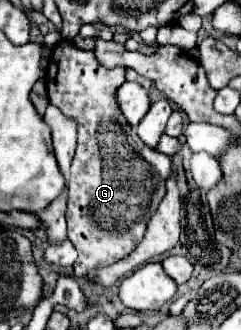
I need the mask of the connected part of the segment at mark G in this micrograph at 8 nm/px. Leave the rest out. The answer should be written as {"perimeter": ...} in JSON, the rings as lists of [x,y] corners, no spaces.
{"perimeter":[[[59,41],[53,47],[49,67],[45,73],[47,97],[49,103],[59,107],[65,115],[73,117],[79,125],[79,141],[77,153],[71,163],[71,177],[69,177],[69,197],[67,197],[67,237],[75,245],[79,257],[73,265],[75,277],[85,279],[89,271],[107,267],[111,263],[121,261],[127,257],[143,239],[147,221],[155,213],[155,207],[161,203],[165,195],[165,181],[171,175],[171,159],[163,153],[153,153],[135,133],[135,129],[127,123],[125,115],[121,113],[115,93],[125,83],[125,67],[105,69],[97,65],[93,51],[83,51],[75,47],[73,41]]]}

